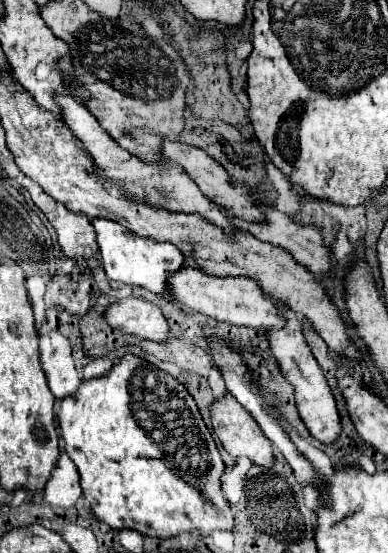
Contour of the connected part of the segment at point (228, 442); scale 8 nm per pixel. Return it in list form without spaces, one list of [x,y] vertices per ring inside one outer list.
[[[227,393],[223,399],[215,401],[211,405],[211,421],[213,421],[213,431],[219,437],[219,441],[223,443],[223,447],[227,449],[229,455],[239,455],[239,457],[247,457],[253,463],[261,465],[263,469],[273,467],[275,463],[275,453],[273,453],[273,445],[271,441],[263,435],[263,431],[259,429],[259,425],[253,421],[253,417],[237,403],[237,399]]]

